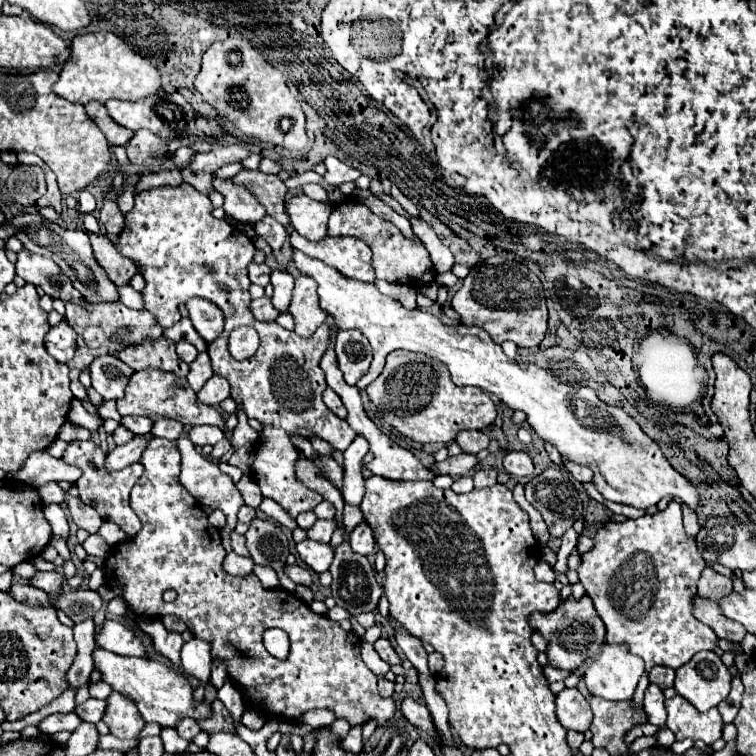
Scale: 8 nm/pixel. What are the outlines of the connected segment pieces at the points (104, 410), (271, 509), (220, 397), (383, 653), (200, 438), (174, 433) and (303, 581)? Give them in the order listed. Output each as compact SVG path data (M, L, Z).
M104 400L102 407L98 409L98 415L100 415L102 419L116 419L116 421L122 419L122 415L118 413L116 401L114 400Z
M264 497L262 499L262 503L260 503L260 509L268 515L268 517L274 517L278 523L282 523L284 527L288 527L288 529L296 529L298 525L296 525L296 521L294 519L290 519L288 517L288 513L274 501L274 499L268 499L268 497Z
M214 375L206 381L206 385L198 391L198 399L204 405L212 405L216 407L218 403L222 403L226 397L230 397L230 385L224 377Z
M378 639L376 643L374 643L374 649L378 651L378 655L388 663L388 665L396 665L396 663L402 663L400 661L400 657L396 655L396 651L392 649L392 645L390 645L390 641L388 639Z
M198 425L198 427L192 427L190 433L188 433L190 441L194 445L216 445L218 441L224 439L224 433L212 425Z
M158 419L154 421L152 427L152 437L164 437L164 439L178 439L184 431L184 425L180 425L180 421L172 421L172 419Z
M284 565L284 573L296 583L296 585L312 585L312 577L306 569L300 565Z

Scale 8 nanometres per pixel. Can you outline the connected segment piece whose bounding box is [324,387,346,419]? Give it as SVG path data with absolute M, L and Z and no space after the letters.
M326 387L326 391L324 391L324 403L326 403L326 407L328 407L332 413L336 413L340 419L346 419L346 409L344 409L340 397L338 397L330 387Z

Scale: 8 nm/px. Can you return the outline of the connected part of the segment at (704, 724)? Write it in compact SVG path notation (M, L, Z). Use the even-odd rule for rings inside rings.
M674 695L672 699L666 699L666 711L668 711L666 727L676 735L676 741L702 739L704 743L712 745L716 739L722 737L724 723L716 707L712 707L706 713L700 713L684 697Z

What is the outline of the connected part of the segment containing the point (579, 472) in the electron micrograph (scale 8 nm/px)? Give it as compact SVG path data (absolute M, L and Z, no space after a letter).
M562 457L562 459L564 459L564 467L572 473L572 477L574 477L576 481L590 481L590 473L592 473L592 471L590 471L588 467L582 467L582 465L566 459L566 457Z

